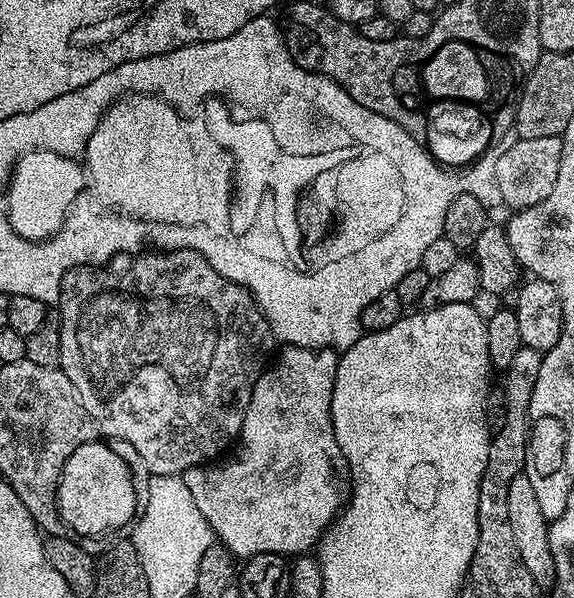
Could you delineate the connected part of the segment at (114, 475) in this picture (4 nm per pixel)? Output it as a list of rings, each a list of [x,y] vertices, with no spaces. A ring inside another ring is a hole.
[[[101,441],[81,444],[71,455],[67,453],[67,457],[63,457],[63,464],[67,469],[77,467],[79,481],[78,485],[69,483],[67,479],[59,481],[55,497],[51,497],[51,501],[55,501],[55,517],[63,521],[67,537],[73,538],[85,531],[89,531],[92,538],[100,537],[134,520],[138,505],[132,476],[124,459],[111,449],[110,444]]]

